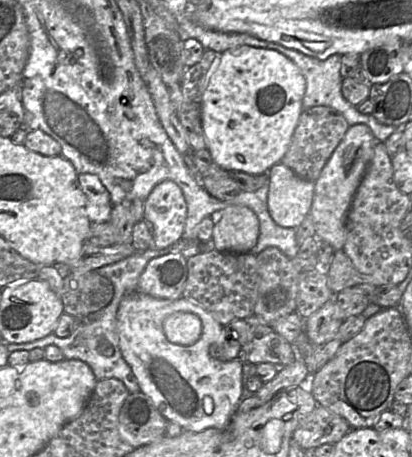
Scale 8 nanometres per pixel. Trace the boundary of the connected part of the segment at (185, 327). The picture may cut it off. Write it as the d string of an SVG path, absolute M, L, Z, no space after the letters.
M174 313L165 318L163 330L170 342L187 346L199 339L202 324L199 317L193 313Z

